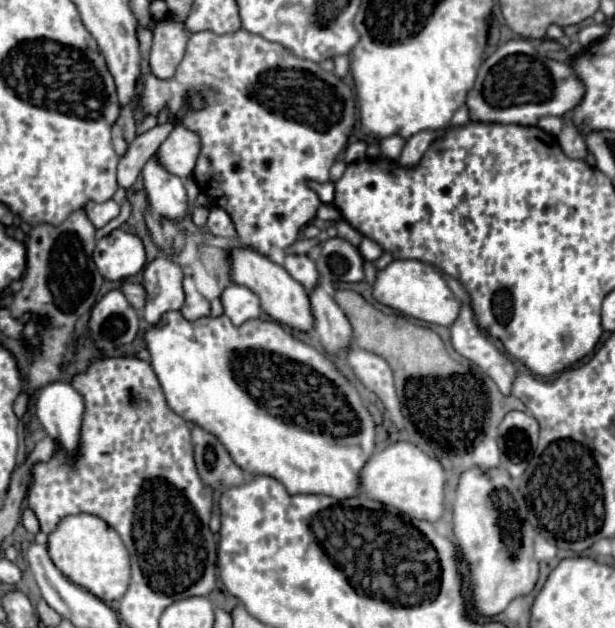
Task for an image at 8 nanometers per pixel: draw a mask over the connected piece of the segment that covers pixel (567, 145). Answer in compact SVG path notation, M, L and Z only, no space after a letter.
M570 113L564 117L564 127L562 127L560 135L558 135L558 143L560 143L562 151L568 157L572 157L572 159L586 159L586 143L584 143L584 137L574 127Z

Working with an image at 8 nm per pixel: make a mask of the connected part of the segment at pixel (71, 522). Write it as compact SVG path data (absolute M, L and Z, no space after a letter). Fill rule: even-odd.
M80 513L60 521L58 529L48 537L48 553L52 563L76 585L84 587L104 603L120 599L130 583L130 557L120 535L100 517Z

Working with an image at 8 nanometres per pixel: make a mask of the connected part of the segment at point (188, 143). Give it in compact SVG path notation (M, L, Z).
M176 125L172 133L166 137L166 141L158 147L154 157L158 165L164 167L168 173L186 179L192 175L198 151L200 151L198 135L182 125Z

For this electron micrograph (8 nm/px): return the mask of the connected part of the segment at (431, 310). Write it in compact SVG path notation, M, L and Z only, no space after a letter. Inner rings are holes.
M394 259L384 269L376 273L376 283L372 291L374 299L382 305L398 309L400 313L426 321L450 327L460 311L460 301L454 297L442 275L428 263L414 261L414 259Z

